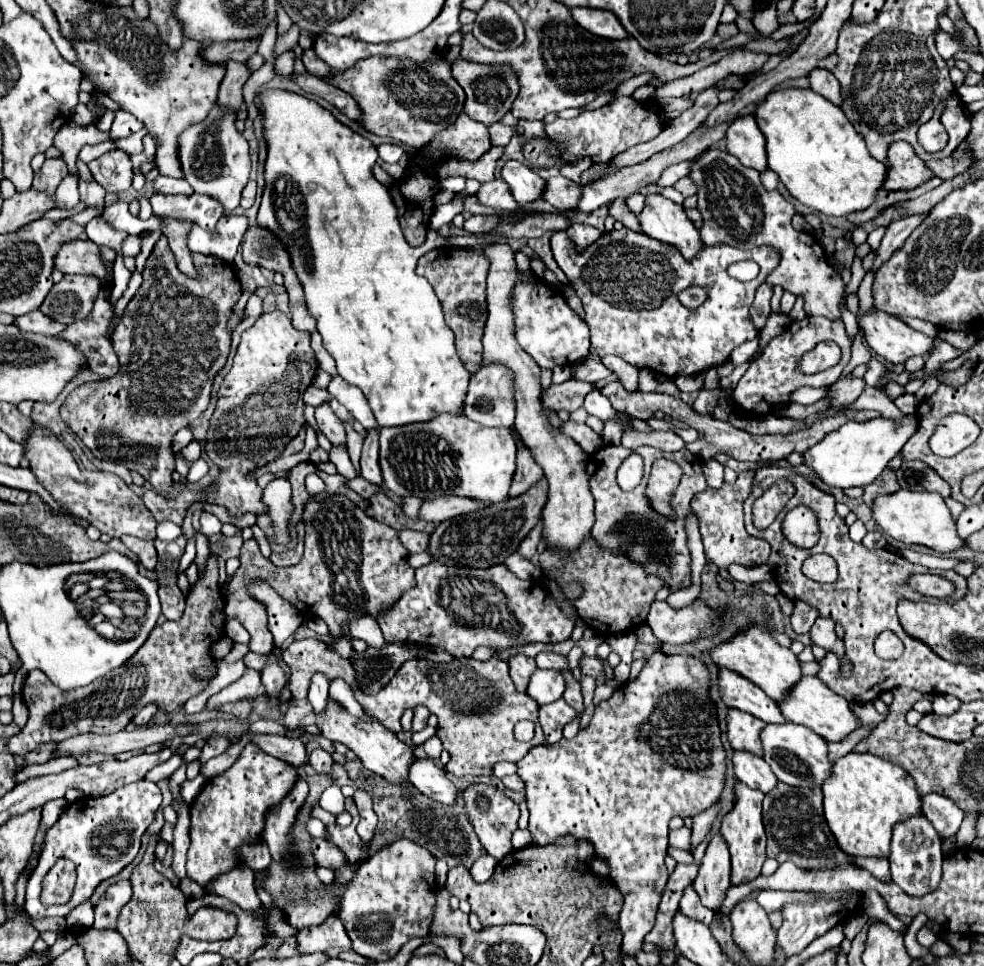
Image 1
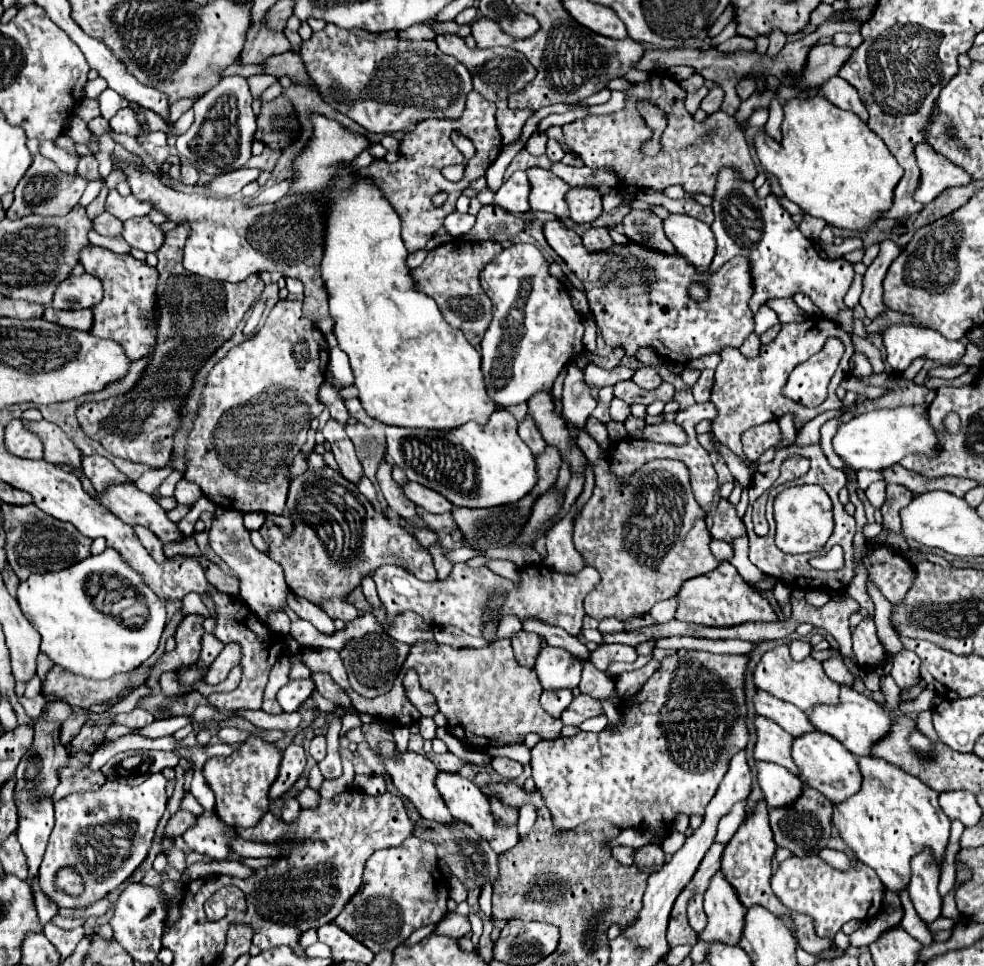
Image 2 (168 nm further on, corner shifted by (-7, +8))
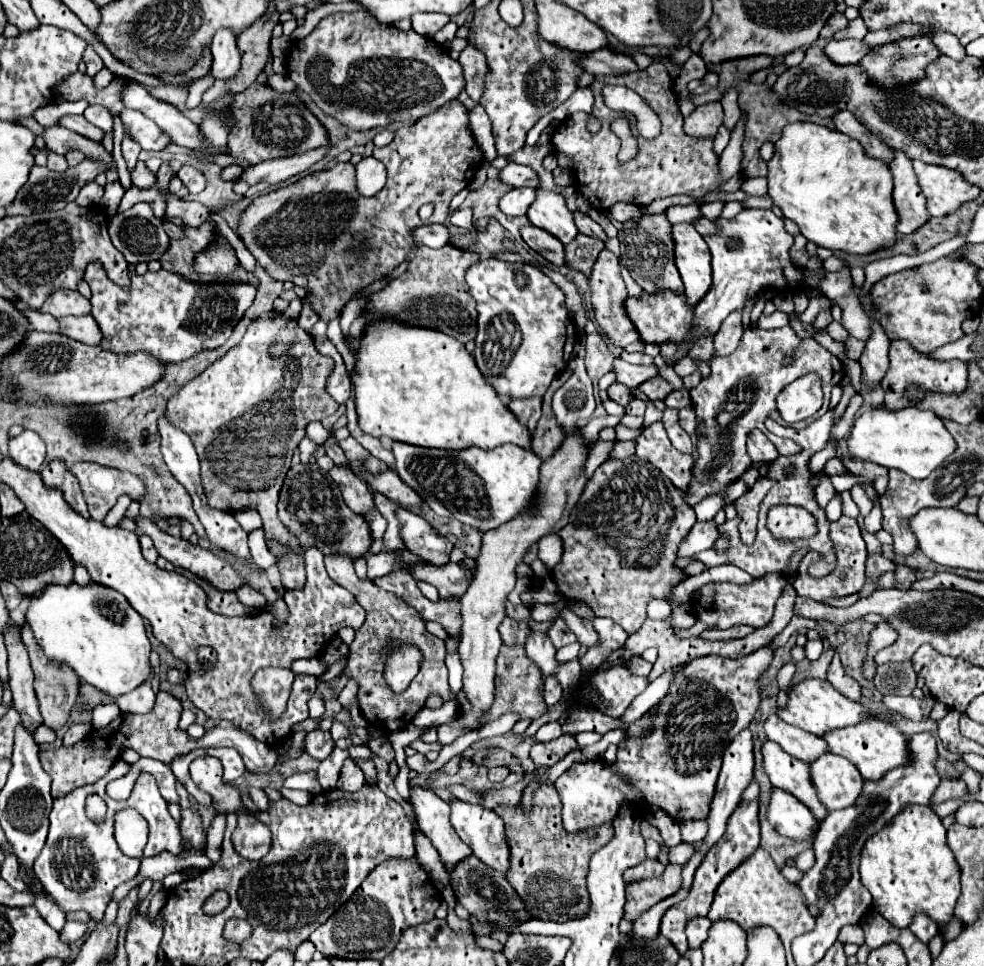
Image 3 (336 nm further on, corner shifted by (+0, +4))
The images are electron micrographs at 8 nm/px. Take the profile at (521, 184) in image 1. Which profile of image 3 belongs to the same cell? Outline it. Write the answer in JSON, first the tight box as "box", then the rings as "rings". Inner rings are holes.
{"box":[527,189,579,245],"rings":[[[537,189],[537,197],[527,209],[527,219],[557,239],[561,239],[565,245],[573,241],[573,237],[579,233],[573,223],[573,213],[567,209],[565,199],[559,193],[551,193],[545,189]]]}

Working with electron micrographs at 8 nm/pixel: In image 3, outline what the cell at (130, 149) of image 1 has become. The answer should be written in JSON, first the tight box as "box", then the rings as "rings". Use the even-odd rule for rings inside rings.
{"box":[203,19,273,103],"rings":[[[257,19],[247,31],[243,31],[243,35],[239,35],[237,47],[239,47],[239,53],[243,59],[239,75],[229,83],[215,81],[213,87],[209,87],[203,93],[203,103],[211,103],[211,101],[219,99],[219,95],[225,95],[227,91],[241,93],[255,83],[255,79],[265,69],[265,65],[271,57],[271,53],[269,53],[271,31],[273,31],[271,27],[259,27],[259,19]]]}

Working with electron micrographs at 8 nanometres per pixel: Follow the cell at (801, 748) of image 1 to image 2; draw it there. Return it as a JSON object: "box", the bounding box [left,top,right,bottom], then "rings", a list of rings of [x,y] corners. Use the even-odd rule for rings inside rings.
{"box":[792,731,862,805],"rings":[[[820,731],[806,733],[798,739],[794,739],[792,757],[802,773],[802,779],[810,787],[814,787],[816,791],[826,795],[826,799],[830,799],[834,805],[846,801],[848,797],[852,797],[854,793],[860,791],[862,775],[860,775],[860,767],[858,767],[858,757],[850,755],[850,751],[846,751],[846,747],[842,747],[842,743],[836,741],[834,737],[820,733]]]}

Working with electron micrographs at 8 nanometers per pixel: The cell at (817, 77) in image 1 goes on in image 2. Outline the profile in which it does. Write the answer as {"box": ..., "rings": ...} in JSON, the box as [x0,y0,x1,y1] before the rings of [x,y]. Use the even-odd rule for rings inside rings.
{"box":[822,77,868,123],"rings":[[[832,77],[830,81],[826,81],[826,83],[822,85],[822,95],[824,95],[830,103],[834,103],[836,107],[840,107],[840,109],[844,109],[844,111],[852,111],[852,113],[856,113],[864,123],[868,123],[868,111],[866,111],[866,107],[862,105],[862,101],[860,101],[858,93],[854,91],[854,87],[848,85],[844,79]]]}

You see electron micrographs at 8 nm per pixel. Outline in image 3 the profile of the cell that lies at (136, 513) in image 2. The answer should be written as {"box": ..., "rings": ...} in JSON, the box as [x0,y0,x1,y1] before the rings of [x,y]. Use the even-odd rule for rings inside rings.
{"box":[135,515,243,591],"rings":[[[137,515],[137,517],[135,517],[135,525],[137,525],[137,529],[139,529],[141,533],[145,533],[145,535],[149,535],[149,537],[153,539],[155,549],[159,551],[159,555],[165,557],[167,561],[171,561],[173,565],[185,567],[185,569],[193,571],[195,575],[205,577],[207,581],[211,581],[211,583],[213,583],[217,589],[221,589],[221,591],[235,591],[237,587],[243,585],[243,579],[229,567],[229,563],[227,563],[225,559],[217,557],[215,553],[211,553],[211,551],[207,551],[207,549],[201,549],[199,545],[191,545],[191,543],[189,543],[187,539],[183,539],[183,537],[173,537],[173,535],[161,531],[161,529],[157,527],[157,523],[151,521],[149,517]]]}

